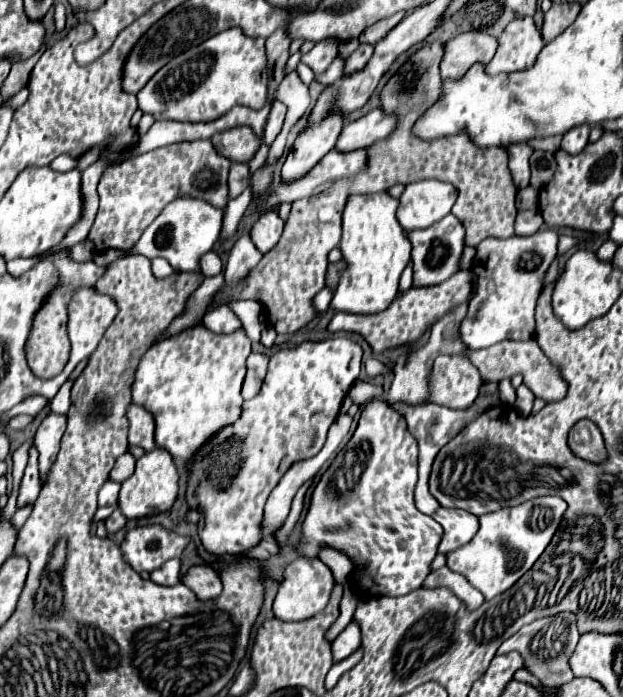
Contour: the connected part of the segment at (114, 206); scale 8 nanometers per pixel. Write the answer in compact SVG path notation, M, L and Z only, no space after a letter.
M210 140L178 142L142 156L130 158L118 166L112 166L102 174L98 184L100 210L90 228L88 238L94 242L96 252L104 254L108 248L128 252L142 236L148 224L160 214L160 210L174 198L190 196L224 208L228 204L228 170L230 160L220 156Z

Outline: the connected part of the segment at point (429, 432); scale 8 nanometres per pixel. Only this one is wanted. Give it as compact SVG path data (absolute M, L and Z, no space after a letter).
M478 396L474 406L470 406L468 410L452 410L452 408L444 408L444 406L434 406L434 404L424 404L424 406L414 406L414 404L396 404L394 410L398 410L400 414L404 414L406 422L408 422L408 430L412 432L412 436L418 440L418 446L420 446L420 456L418 456L418 462L420 462L420 470L418 470L418 482L416 482L416 488L414 488L414 504L420 512L424 514L432 514L436 508L440 508L440 504L428 494L428 476L430 476L430 466L436 458L436 454L440 452L440 448L444 444L448 444L472 418L476 418L478 414L482 414L488 406L494 406L494 404L500 404L498 398L490 400L486 396Z

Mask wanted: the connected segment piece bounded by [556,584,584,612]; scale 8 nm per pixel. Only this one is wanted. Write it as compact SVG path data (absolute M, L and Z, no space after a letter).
M583 584L574 586L568 594L556 604L558 612L572 612L573 610L581 610L579 605L579 594L584 588Z

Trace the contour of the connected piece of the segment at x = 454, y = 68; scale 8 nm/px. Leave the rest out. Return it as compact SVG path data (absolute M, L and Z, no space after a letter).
M484 32L458 34L446 42L446 54L442 60L442 80L460 80L474 64L488 64L496 52L496 38Z

